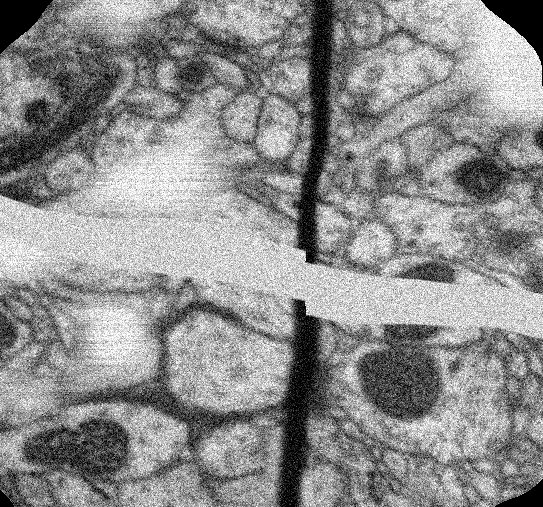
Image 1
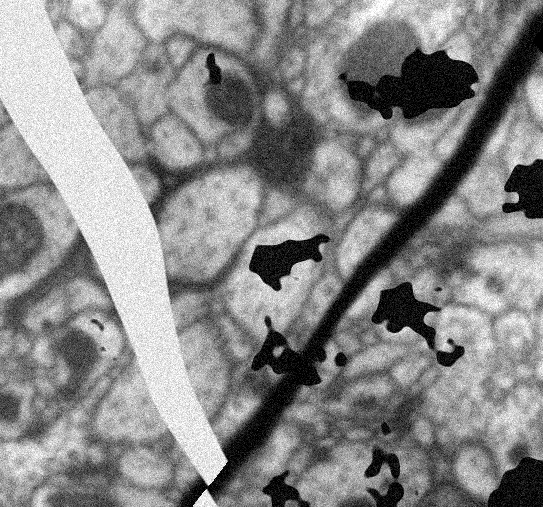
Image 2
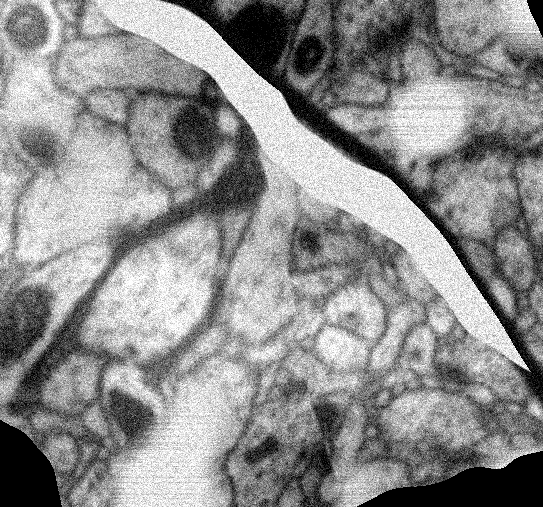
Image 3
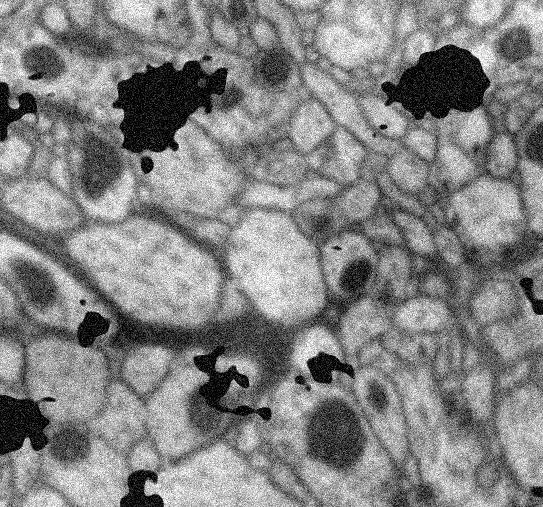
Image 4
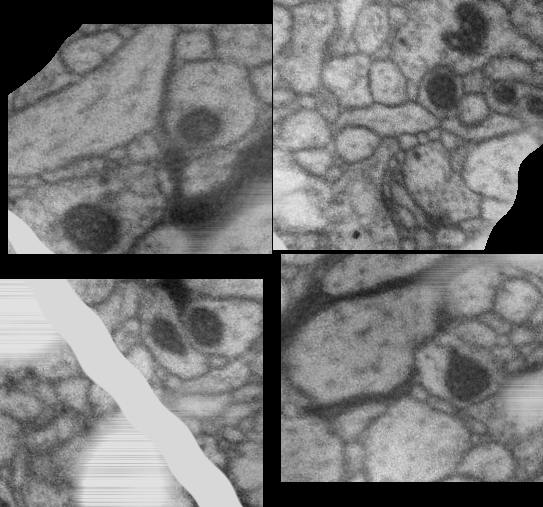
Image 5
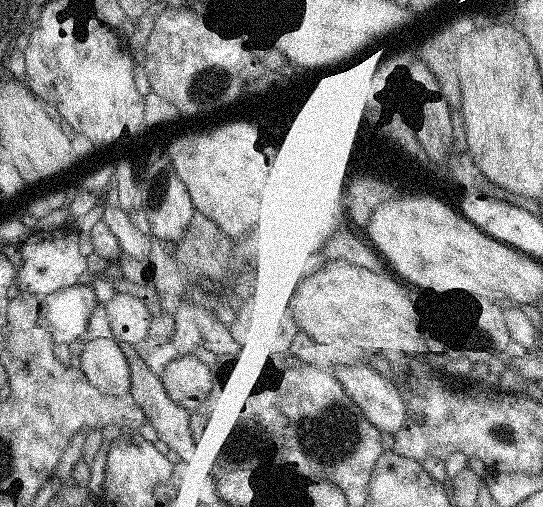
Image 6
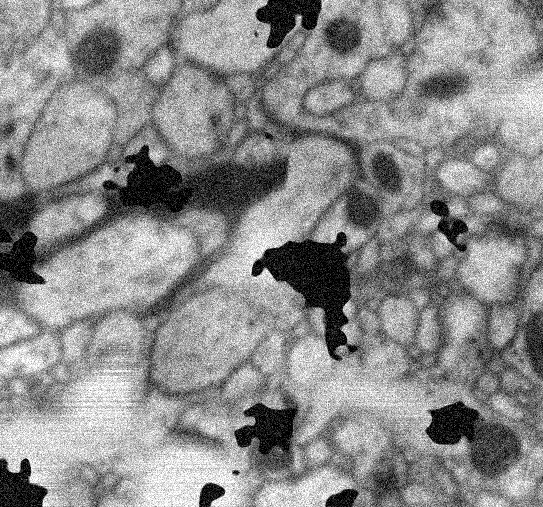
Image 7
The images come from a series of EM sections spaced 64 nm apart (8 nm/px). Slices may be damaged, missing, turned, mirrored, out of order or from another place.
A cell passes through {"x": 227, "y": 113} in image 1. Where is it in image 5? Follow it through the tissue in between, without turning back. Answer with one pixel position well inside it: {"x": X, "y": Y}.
{"x": 387, "y": 83}

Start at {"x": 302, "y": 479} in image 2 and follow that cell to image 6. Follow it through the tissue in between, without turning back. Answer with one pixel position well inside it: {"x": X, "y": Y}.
{"x": 134, "y": 464}

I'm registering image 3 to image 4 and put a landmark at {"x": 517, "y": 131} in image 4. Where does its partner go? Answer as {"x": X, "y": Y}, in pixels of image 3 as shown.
{"x": 540, "y": 281}

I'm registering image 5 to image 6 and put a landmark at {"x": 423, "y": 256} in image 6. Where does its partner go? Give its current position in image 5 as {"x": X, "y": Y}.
{"x": 368, "y": 362}

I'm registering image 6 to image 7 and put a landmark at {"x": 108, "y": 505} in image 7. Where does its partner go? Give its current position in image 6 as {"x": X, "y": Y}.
{"x": 435, "y": 488}

